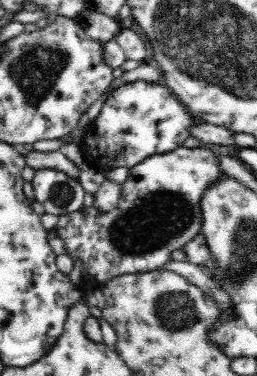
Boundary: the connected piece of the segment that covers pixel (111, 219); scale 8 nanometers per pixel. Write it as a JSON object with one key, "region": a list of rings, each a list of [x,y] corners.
{"region":[[[180,147],[169,153],[148,157],[129,170],[129,177],[121,186],[122,196],[115,211],[102,212],[90,206],[59,217],[56,227],[51,230],[63,240],[65,253],[72,257],[72,262],[81,262],[83,281],[80,291],[87,295],[95,289],[102,290],[113,278],[162,269],[167,262],[172,261],[172,253],[183,249],[201,232],[201,204],[206,189],[226,177],[219,156],[212,149]]]}

